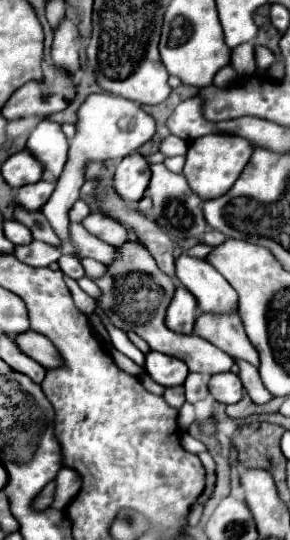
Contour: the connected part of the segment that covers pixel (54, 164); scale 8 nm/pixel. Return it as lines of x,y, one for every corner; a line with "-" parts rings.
41,118
41,122
27,140
27,148
43,162
45,170
49,170
53,176
61,174
67,162
67,148
69,148
61,124
49,118

